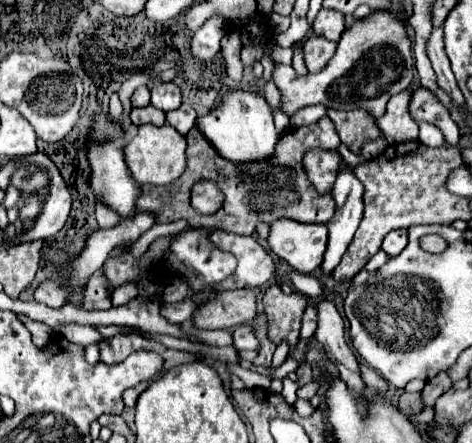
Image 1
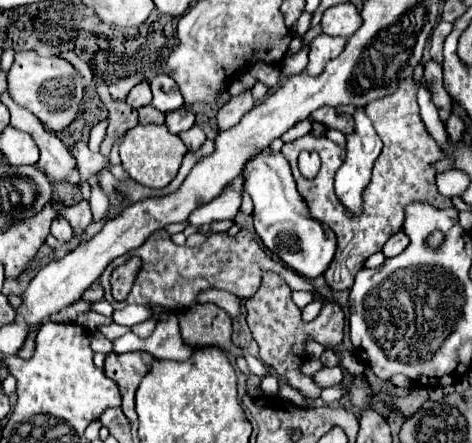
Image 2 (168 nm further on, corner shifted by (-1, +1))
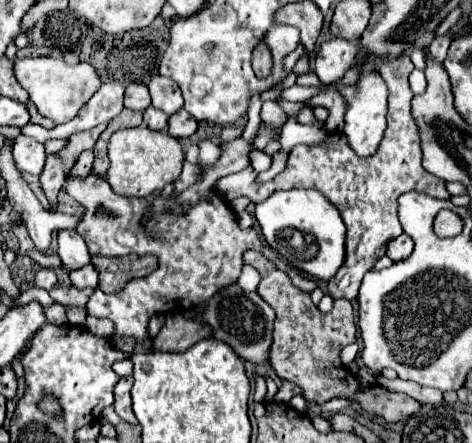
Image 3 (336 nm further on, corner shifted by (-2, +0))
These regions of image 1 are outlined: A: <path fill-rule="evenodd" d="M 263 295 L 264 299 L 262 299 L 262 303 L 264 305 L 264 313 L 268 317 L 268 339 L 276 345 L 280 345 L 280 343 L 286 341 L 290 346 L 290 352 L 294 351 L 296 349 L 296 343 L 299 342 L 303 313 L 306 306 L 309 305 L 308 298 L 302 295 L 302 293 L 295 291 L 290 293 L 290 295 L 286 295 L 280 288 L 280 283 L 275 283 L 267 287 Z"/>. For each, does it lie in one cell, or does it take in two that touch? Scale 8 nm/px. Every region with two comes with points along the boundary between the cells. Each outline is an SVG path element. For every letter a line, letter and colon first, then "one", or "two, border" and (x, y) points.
A: one

